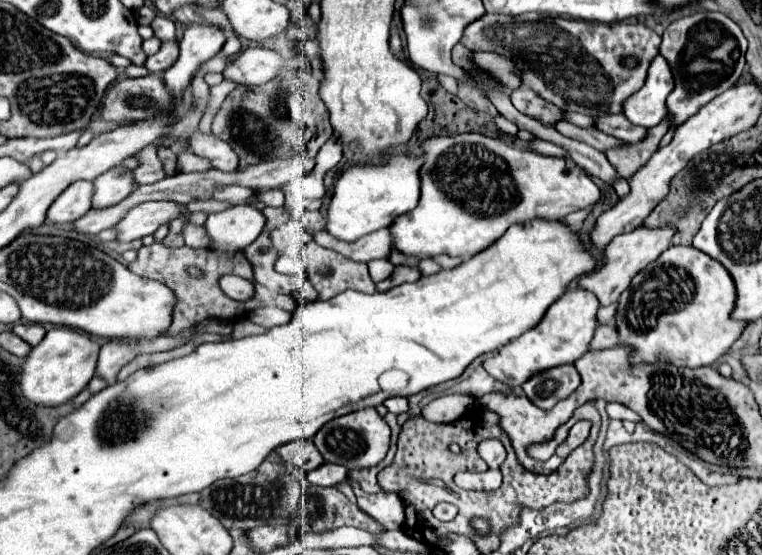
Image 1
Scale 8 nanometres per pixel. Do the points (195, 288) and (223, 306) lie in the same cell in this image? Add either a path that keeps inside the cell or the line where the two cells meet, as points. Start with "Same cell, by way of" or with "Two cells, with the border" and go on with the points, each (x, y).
Same cell, by way of (209, 303)

